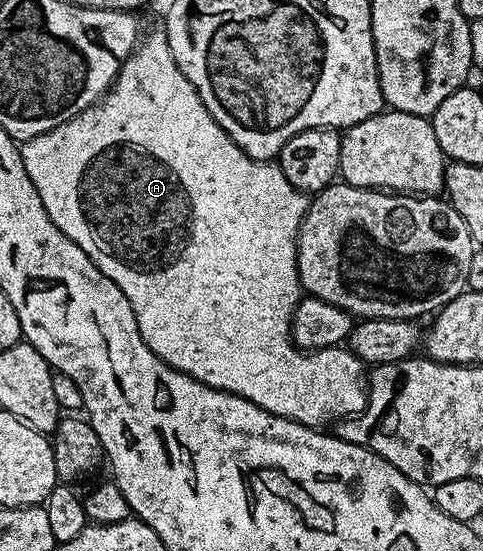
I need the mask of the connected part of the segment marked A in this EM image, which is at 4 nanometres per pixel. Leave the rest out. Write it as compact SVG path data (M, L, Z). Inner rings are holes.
M157 28L138 41L137 49L122 62L117 79L98 105L88 106L71 120L22 141L19 149L27 168L27 176L31 176L31 184L35 184L39 200L43 200L43 208L47 208L47 216L51 216L53 223L68 238L75 240L75 244L79 244L79 248L83 248L87 256L91 256L99 272L111 279L123 292L123 296L127 296L135 312L139 332L151 352L155 352L155 356L197 382L216 390L226 390L235 396L243 396L251 400L251 404L275 416L290 418L304 426L321 428L328 418L344 420L365 409L367 370L352 350L340 345L306 352L296 346L293 337L289 335L289 321L303 297L301 281L297 275L297 230L310 199L296 190L287 176L283 176L280 165L247 156L227 136L227 132L219 128L219 124L215 124L211 112L207 112L203 100L199 100L199 92L195 92L191 80L187 80L187 76L179 72L179 64L175 64L175 56L171 56L164 29Z

